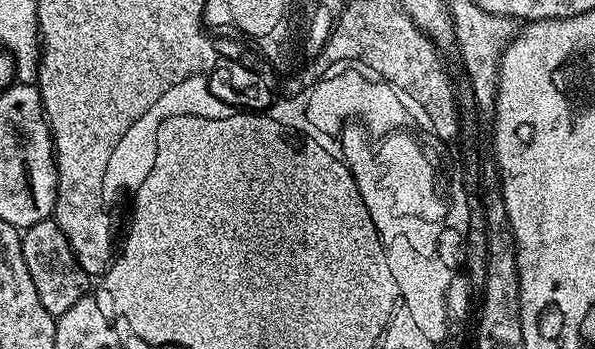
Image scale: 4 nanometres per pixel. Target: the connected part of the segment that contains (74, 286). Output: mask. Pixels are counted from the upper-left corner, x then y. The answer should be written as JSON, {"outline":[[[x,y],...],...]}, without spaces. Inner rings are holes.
{"outline":[[[53,219],[36,222],[21,233],[22,253],[24,254],[24,266],[28,266],[28,275],[32,277],[32,283],[36,285],[36,295],[55,318],[63,316],[80,298],[84,298],[91,287],[91,277],[76,262],[76,254],[72,254],[72,246],[68,246],[68,238],[64,238],[64,230]]]}

